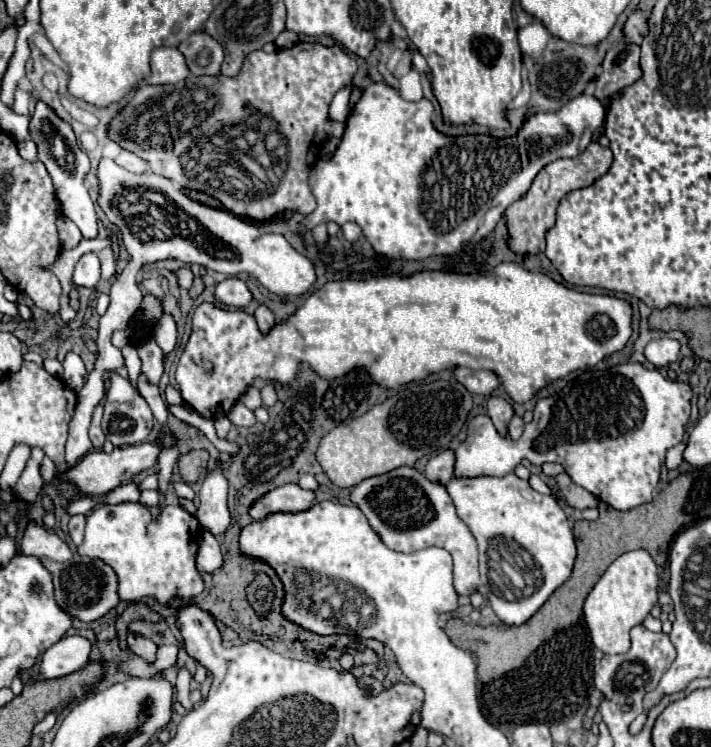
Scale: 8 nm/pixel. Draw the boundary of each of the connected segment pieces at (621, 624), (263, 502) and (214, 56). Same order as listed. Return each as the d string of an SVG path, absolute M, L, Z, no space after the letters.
M644 549L626 551L608 565L604 575L584 601L584 621L588 625L592 643L602 653L614 655L628 651L630 629L634 625L640 625L654 603L658 603L658 583L660 581L656 575L656 563Z
M288 483L288 485L276 487L276 489L264 493L262 497L258 497L248 507L248 515L252 519L264 519L268 513L304 511L304 509L308 509L308 505L312 505L312 501L314 501L312 491L304 491L302 487Z
M204 31L194 33L178 45L178 51L186 57L186 65L192 75L218 75L224 61L224 51L218 41Z

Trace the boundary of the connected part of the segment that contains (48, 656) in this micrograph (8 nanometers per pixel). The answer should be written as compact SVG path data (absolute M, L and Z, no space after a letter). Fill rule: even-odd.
M66 635L58 643L54 643L46 653L42 655L40 673L46 679L56 679L70 675L78 669L82 669L90 659L90 641L80 635Z

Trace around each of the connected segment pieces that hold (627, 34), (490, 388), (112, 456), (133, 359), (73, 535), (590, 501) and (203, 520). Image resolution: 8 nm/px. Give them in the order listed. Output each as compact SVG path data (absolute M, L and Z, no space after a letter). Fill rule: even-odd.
M634 11L632 15L628 15L628 19L626 19L624 27L622 27L622 41L640 45L640 41L644 39L644 33L648 33L646 17L640 11Z
M458 367L454 369L454 379L462 383L470 393L478 393L478 395L492 395L500 387L500 381L492 371L474 371L466 367Z
M138 443L138 445L128 445L128 447L118 447L112 453L104 451L94 451L82 457L74 467L68 467L66 471L58 473L58 481L68 481L74 485L80 485L84 493L92 496L102 496L118 485L130 481L136 473L150 469L158 459L158 445L156 443Z
M128 344L121 349L121 353L124 357L125 366L127 367L128 377L133 387L136 388L136 383L138 381L141 369L141 360L138 356L137 348L131 344Z
M80 515L80 523L68 525L68 529L70 529L70 539L74 541L74 545L80 545L82 539L84 539L84 523L86 523L86 517Z
M560 473L556 477L556 485L562 491L566 503L570 507L574 507L574 509L580 509L582 511L582 509L588 509L588 507L596 507L598 505L596 497L592 497L592 493L588 493L584 487L572 483L572 479L566 473Z
M216 467L202 483L202 489L198 493L200 505L194 515L200 521L200 527L212 535L222 535L230 525L226 493L228 481L222 477L220 467Z

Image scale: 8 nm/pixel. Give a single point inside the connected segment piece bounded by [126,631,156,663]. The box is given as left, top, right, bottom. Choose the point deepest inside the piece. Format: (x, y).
(143, 647)

